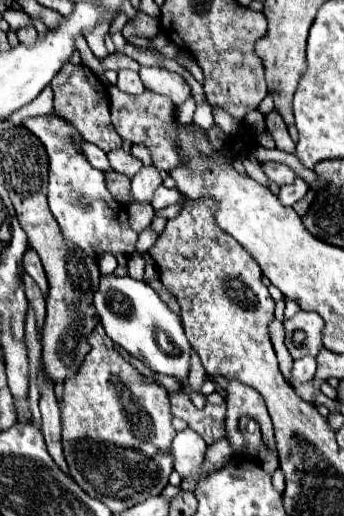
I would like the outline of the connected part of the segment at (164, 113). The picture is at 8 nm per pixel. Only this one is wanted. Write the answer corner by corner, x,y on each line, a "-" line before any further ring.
110,87
108,95
110,95
112,125
114,125
116,133
132,145
144,145
150,151
152,163
158,171
174,169
182,159
176,151
176,139
174,139
174,131
172,131
174,103
170,103
170,99
166,99
158,93
152,93
148,89
142,95
126,95
126,93
118,91
118,87

